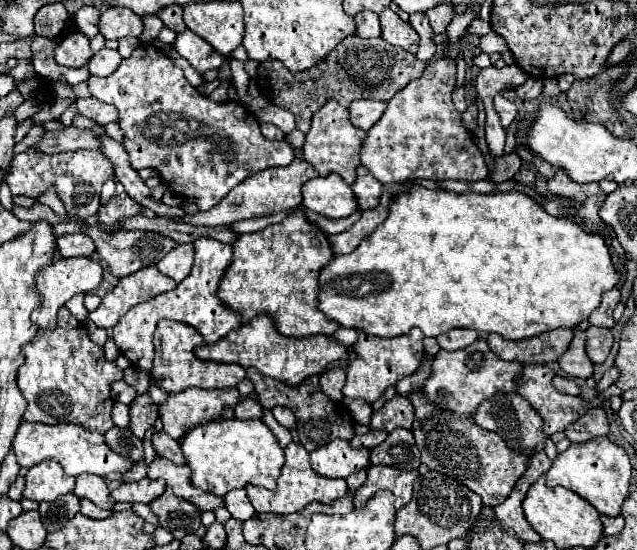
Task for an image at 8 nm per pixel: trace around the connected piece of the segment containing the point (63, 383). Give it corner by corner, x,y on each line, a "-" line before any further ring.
65,306
59,310
57,328
53,332
39,332
33,342
23,346
23,354
25,362
17,372
17,386
29,404
23,414
27,422
43,422
51,426
73,422
101,434
113,426
111,384
121,380
123,372
115,362
105,360
103,348
91,342
87,328
77,322

